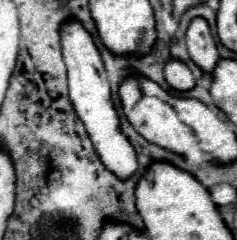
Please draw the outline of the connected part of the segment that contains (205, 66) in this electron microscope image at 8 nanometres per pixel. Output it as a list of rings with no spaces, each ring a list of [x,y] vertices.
[[[196,16],[188,30],[186,30],[186,46],[190,52],[190,58],[194,60],[194,64],[198,64],[198,68],[202,68],[202,72],[206,76],[210,76],[210,68],[214,68],[214,64],[220,60],[210,26],[204,18]]]

